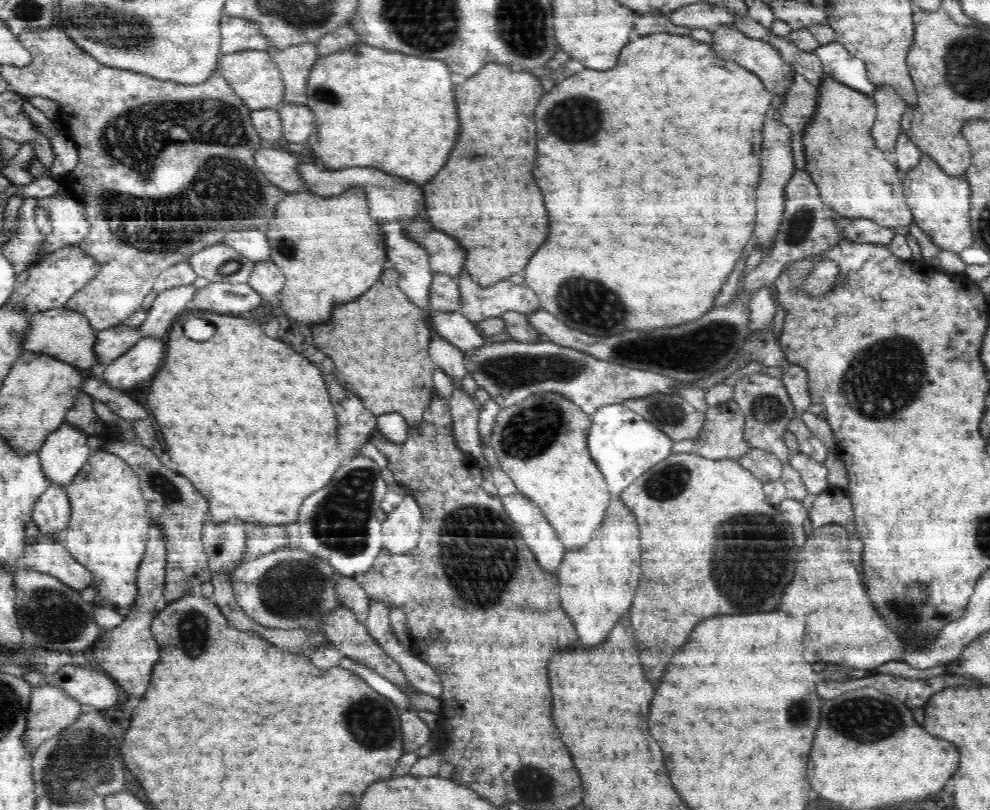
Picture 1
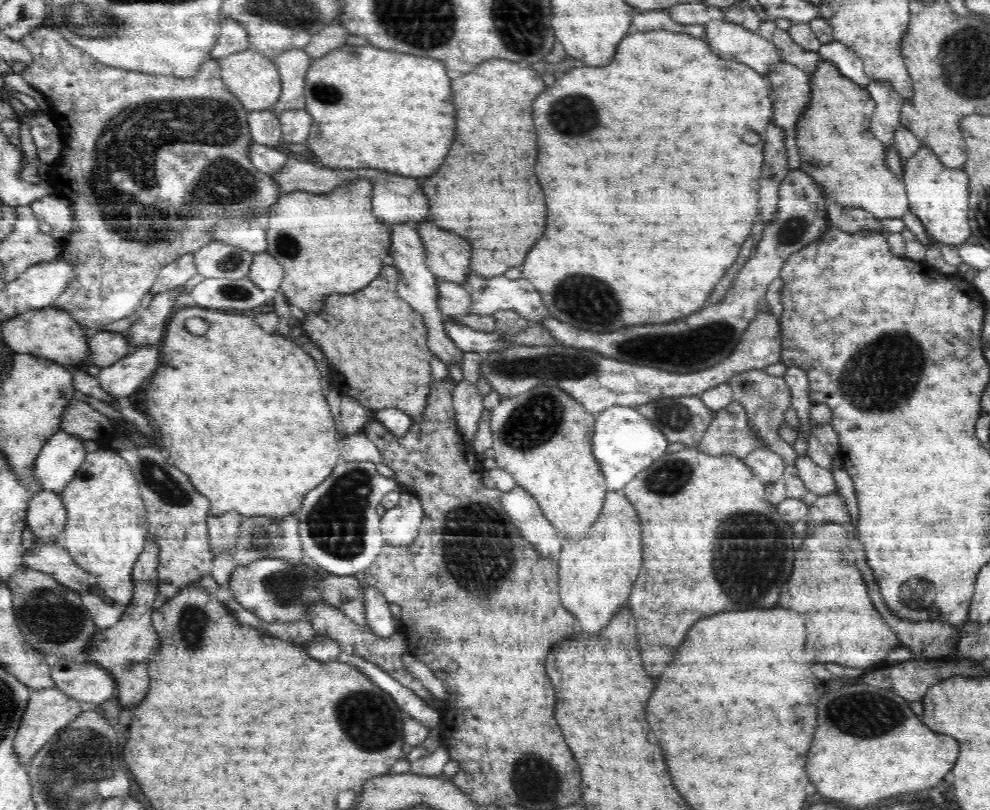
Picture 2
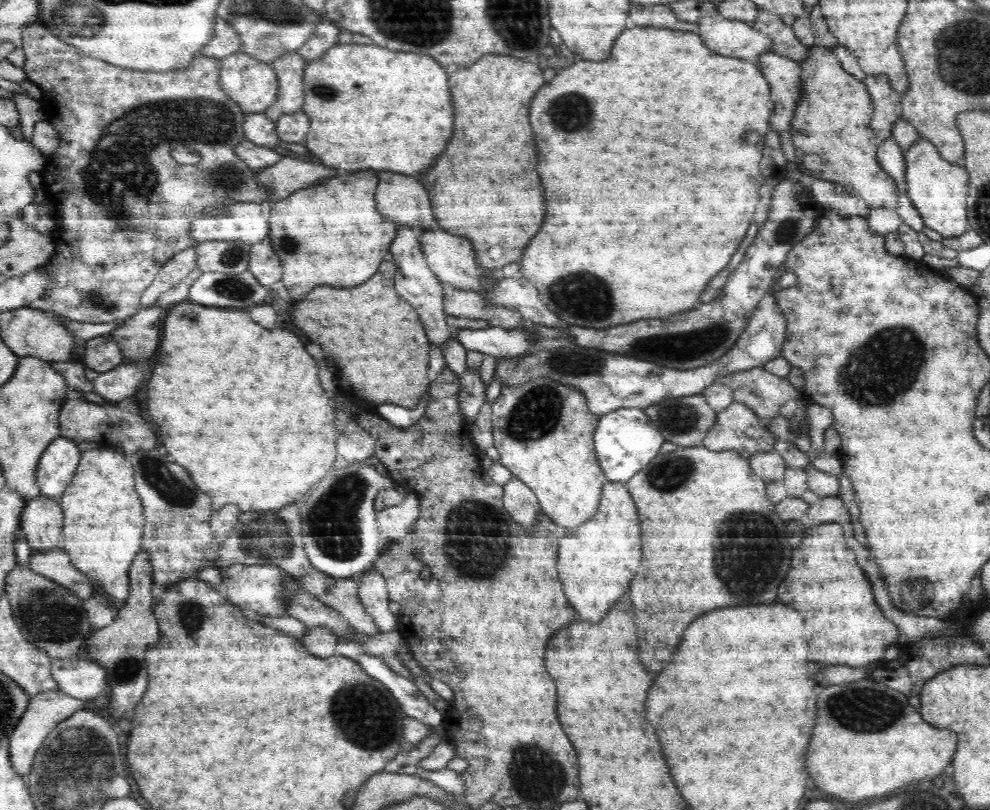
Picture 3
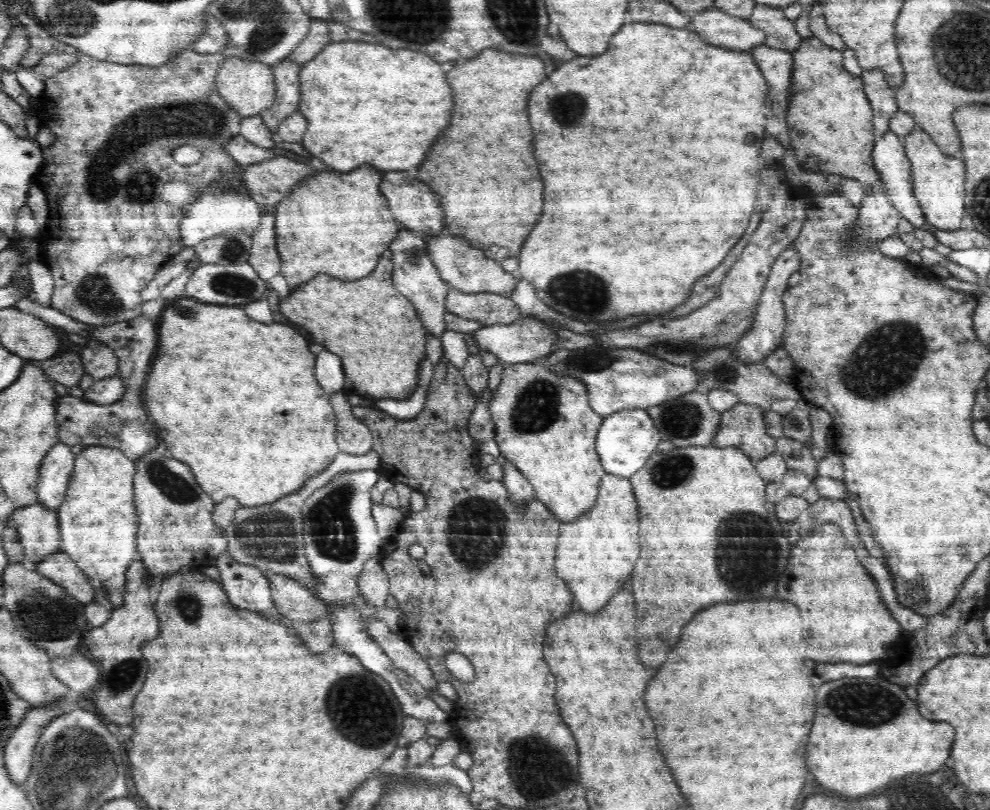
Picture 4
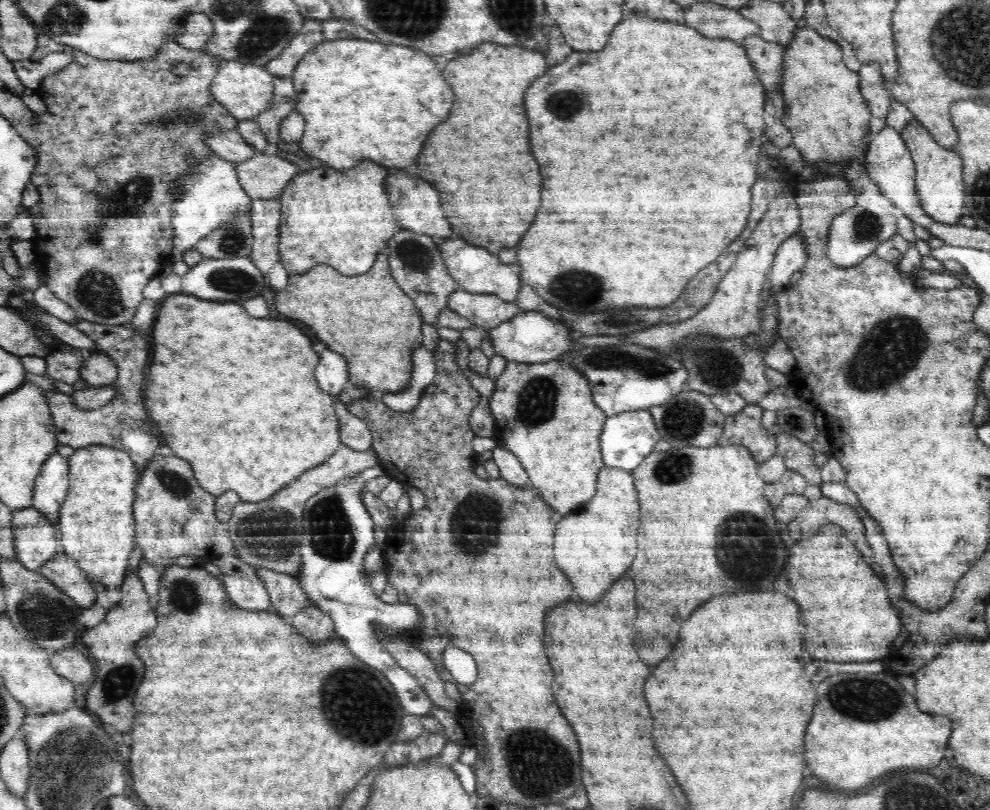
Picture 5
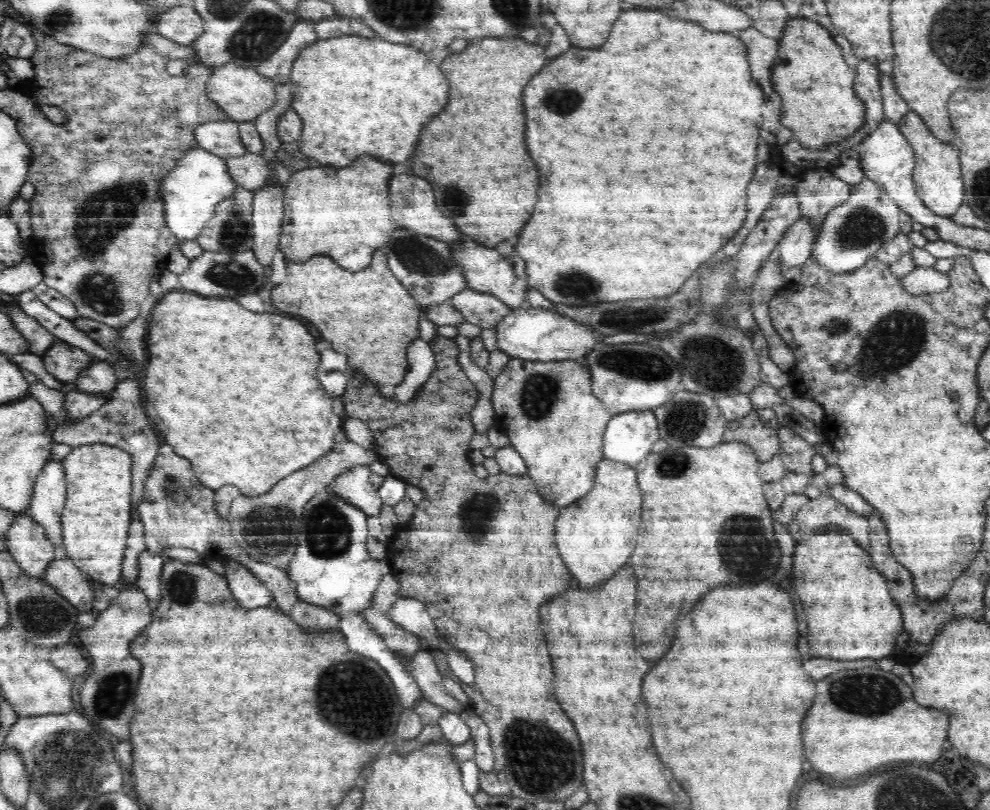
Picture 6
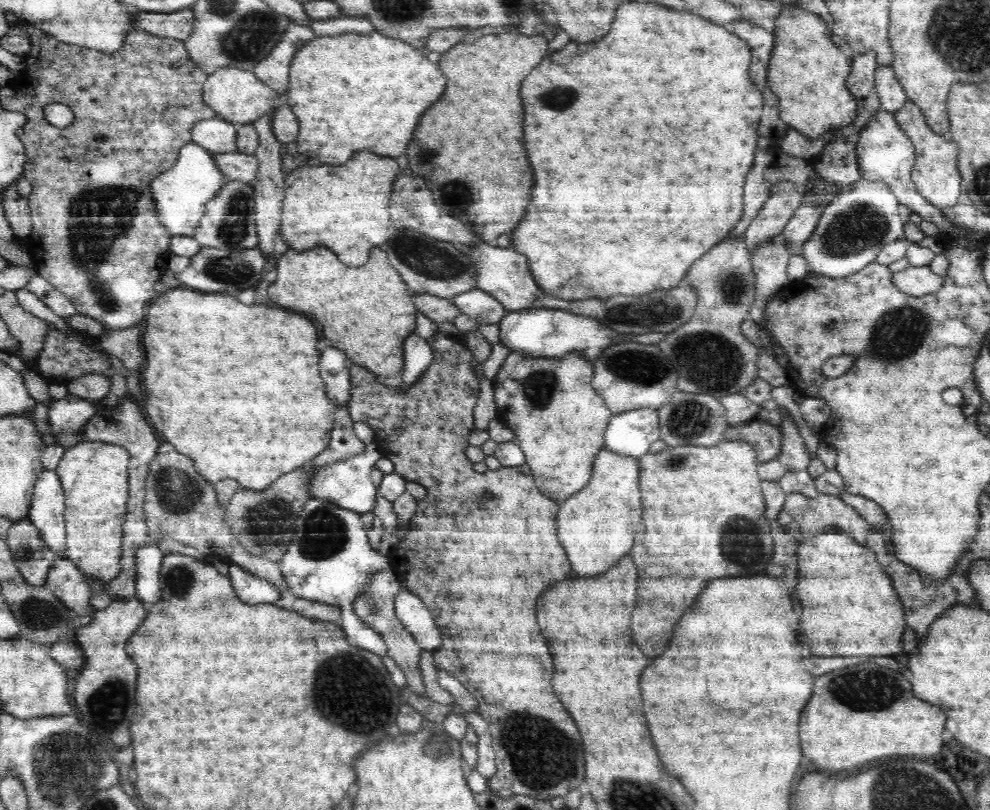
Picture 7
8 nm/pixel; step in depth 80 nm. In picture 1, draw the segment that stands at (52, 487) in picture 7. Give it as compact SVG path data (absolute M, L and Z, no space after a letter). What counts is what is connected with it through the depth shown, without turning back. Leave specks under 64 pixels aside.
M64 423L47 436L38 457L50 483L64 487L76 478L92 454L88 438L84 431Z

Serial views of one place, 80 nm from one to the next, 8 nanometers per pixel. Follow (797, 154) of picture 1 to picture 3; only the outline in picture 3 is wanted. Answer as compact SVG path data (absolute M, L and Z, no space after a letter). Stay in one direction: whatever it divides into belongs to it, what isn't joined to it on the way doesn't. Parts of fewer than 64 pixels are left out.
M766 52L766 54L762 54L758 58L758 66L764 73L771 88L769 102L773 107L770 115L770 128L772 131L778 131L780 133L780 141L784 155L786 156L786 161L790 164L796 164L796 150L793 144L790 126L792 124L794 110L796 110L797 101L800 100L801 65L794 59L790 60L787 56L780 56L776 52Z

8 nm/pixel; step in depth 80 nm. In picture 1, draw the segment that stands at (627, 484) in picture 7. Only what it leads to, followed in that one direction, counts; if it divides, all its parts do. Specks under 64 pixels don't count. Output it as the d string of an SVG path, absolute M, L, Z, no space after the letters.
M612 496L602 528L584 550L566 552L560 564L560 600L564 612L572 616L580 644L602 645L632 606L640 578L640 538L636 518L630 508Z

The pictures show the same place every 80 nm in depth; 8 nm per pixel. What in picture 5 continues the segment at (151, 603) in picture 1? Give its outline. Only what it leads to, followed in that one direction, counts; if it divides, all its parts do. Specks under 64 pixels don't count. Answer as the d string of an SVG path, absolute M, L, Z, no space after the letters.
M127 569L125 573L125 580L119 587L122 593L119 603L109 609L103 622L94 628L87 628L82 634L82 640L88 646L95 666L98 666L95 668L94 686L87 690L85 709L90 708L90 712L94 712L102 724L110 724L118 732L128 732L134 722L132 692L136 692L140 680L144 678L144 664L135 652L136 642L148 637L157 625L155 608L148 603L150 596L137 575L138 570Z

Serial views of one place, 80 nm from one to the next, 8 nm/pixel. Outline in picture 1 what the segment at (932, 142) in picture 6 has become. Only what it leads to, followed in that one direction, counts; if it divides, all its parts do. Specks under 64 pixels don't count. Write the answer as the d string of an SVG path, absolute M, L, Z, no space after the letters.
M924 154L908 174L902 175L904 196L915 222L941 250L960 253L970 248L973 242L971 232L971 188L965 176L952 177L944 172L935 160Z

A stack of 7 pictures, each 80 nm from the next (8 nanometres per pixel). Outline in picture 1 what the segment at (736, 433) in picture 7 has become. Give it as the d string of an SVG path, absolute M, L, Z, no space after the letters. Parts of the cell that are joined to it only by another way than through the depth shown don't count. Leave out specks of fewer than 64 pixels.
M726 401L717 407L709 407L706 420L696 439L695 453L708 460L737 459L750 448L744 440L745 419L738 403Z

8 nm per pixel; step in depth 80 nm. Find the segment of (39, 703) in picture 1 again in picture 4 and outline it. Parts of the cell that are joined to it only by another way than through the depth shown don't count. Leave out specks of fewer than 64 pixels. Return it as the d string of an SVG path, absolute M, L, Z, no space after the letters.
M68 699L58 702L54 706L44 708L31 707L23 722L7 740L4 748L4 767L8 771L8 778L20 787L30 776L33 765L33 749L36 746L37 736L41 728L54 716L78 709L78 699Z

